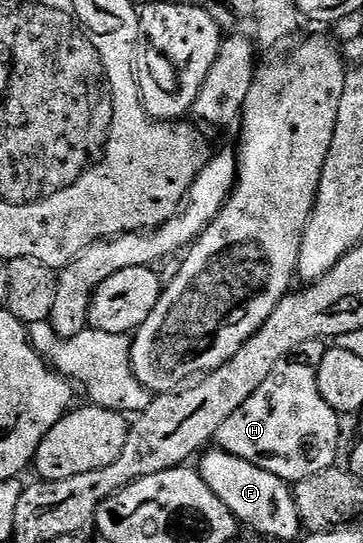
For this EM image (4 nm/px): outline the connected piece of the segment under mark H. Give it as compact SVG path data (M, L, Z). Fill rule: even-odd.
M286 360L273 369L273 374L257 389L239 408L239 412L231 412L227 420L219 428L215 439L220 449L235 454L279 476L283 481L296 484L307 476L315 476L315 472L323 472L338 461L337 441L341 438L341 426L337 411L333 410L327 400L319 392L316 369L305 362Z

